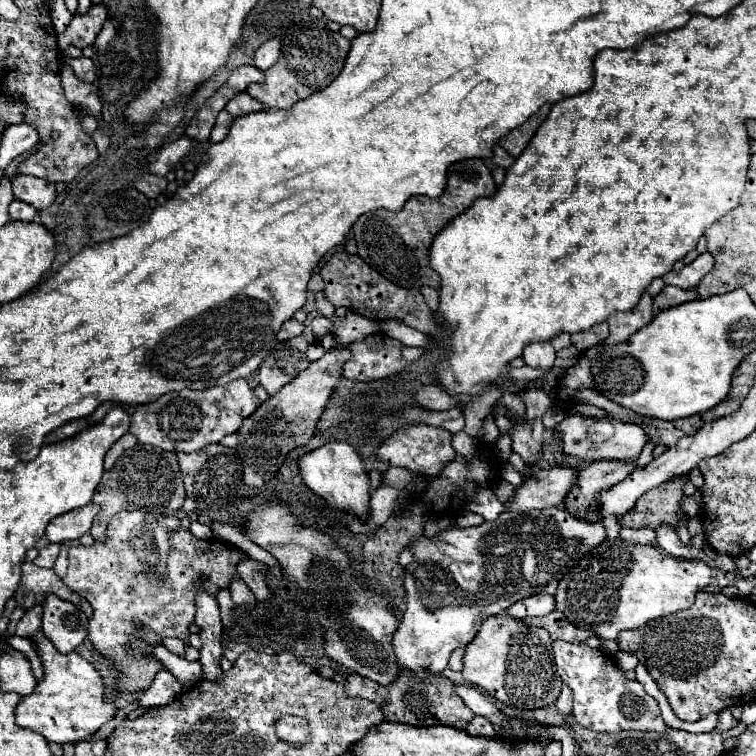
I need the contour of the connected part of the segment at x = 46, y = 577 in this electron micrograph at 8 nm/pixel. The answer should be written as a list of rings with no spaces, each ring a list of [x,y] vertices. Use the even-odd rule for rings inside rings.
[[[23,563],[21,569],[23,569],[21,581],[19,581],[19,587],[15,591],[15,599],[17,599],[17,603],[21,607],[29,609],[29,607],[41,603],[41,599],[43,599],[45,593],[57,593],[63,599],[67,599],[73,605],[77,605],[81,611],[85,611],[87,617],[93,615],[91,605],[83,597],[79,597],[77,593],[69,591],[63,585],[63,581],[51,569],[41,569],[41,567],[33,565],[33,563]]]

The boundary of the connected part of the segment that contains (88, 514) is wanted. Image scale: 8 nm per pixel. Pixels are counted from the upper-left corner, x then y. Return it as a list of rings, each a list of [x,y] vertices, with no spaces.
[[[89,503],[75,511],[63,513],[61,517],[55,517],[47,525],[49,543],[63,543],[69,539],[79,539],[83,533],[87,533],[91,529],[91,523],[93,523],[93,517],[97,515],[97,511],[99,511],[99,505]]]

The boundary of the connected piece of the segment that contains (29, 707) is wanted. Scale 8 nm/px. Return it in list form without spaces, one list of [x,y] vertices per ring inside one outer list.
[[[37,631],[37,635],[31,637],[35,641],[37,655],[43,663],[43,679],[37,683],[35,691],[21,699],[17,705],[15,717],[17,725],[23,729],[41,733],[47,741],[53,743],[73,743],[79,739],[85,739],[87,735],[93,735],[97,729],[101,729],[105,723],[113,721],[117,715],[115,699],[109,699],[105,695],[103,677],[99,671],[85,661],[75,651],[69,655],[59,653],[53,643],[45,637],[43,631]]]

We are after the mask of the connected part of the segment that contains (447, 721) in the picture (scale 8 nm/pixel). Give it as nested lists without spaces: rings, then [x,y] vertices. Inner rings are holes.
[[[401,671],[393,685],[377,685],[377,681],[369,681],[357,673],[347,675],[345,679],[345,693],[349,697],[361,697],[377,703],[387,721],[395,723],[409,723],[409,725],[451,725],[457,729],[465,729],[467,723],[473,719],[473,711],[463,703],[463,699],[455,691],[455,683],[443,675],[425,673],[425,671]]]

